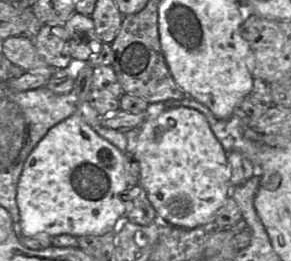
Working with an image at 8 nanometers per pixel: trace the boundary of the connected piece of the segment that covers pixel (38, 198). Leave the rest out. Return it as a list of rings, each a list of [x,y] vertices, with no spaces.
[[[80,112],[51,127],[28,155],[18,184],[16,203],[20,214],[20,230],[23,236],[32,237],[46,233],[50,237],[62,234],[79,237],[101,236],[118,227],[127,213],[123,195],[129,186],[124,167],[124,152],[99,136],[83,119]]]

